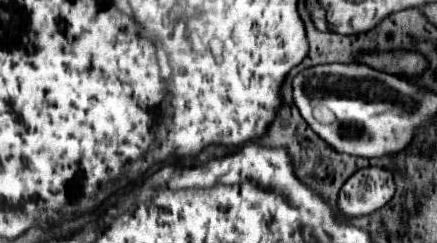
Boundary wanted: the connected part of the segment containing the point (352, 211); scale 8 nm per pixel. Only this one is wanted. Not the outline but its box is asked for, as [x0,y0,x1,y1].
[338,168,396,218]

